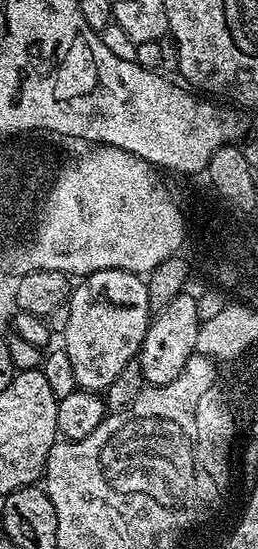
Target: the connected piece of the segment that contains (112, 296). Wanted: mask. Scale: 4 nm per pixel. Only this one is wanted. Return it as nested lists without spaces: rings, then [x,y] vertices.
[[[97,270],[95,274],[85,275],[79,282],[82,283],[73,287],[65,311],[70,335],[64,342],[64,349],[68,352],[68,360],[72,360],[72,376],[76,376],[78,389],[105,392],[108,384],[112,384],[112,380],[124,372],[127,364],[137,359],[138,350],[142,347],[152,317],[148,288],[139,275],[127,270]]]

